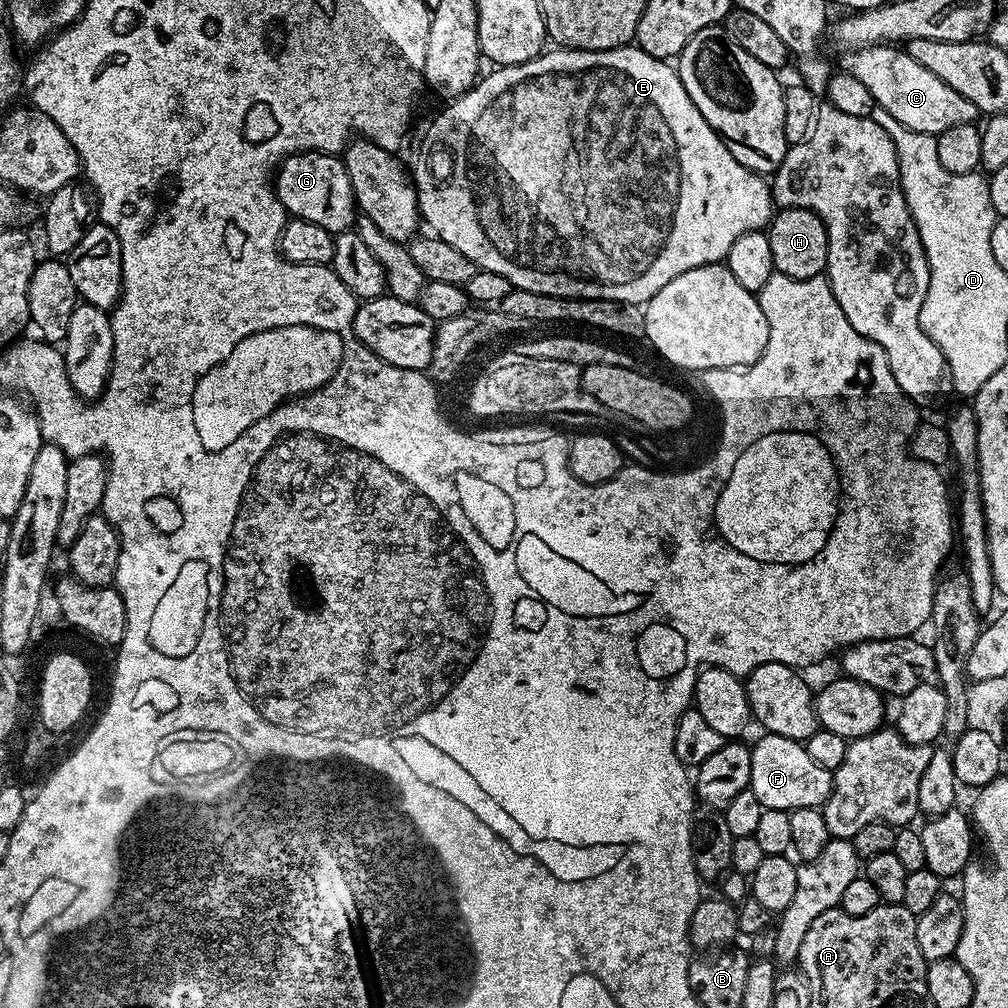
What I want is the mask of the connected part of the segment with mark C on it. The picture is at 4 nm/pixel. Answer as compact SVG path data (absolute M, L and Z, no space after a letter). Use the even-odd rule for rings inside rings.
M875 44L873 48L858 48L843 53L839 67L843 71L854 74L858 82L866 85L866 90L876 99L876 107L894 114L902 126L910 130L925 132L931 136L939 136L942 130L950 130L950 126L976 124L978 113L974 102L966 102L958 90L946 86L942 78L934 78L930 70L918 66L914 58L910 58L907 50L900 46Z

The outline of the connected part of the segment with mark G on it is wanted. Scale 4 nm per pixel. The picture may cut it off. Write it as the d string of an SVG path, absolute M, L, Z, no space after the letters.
M313 150L287 156L275 169L274 187L289 217L314 222L327 232L347 232L358 219L356 189L350 182L347 163L339 155Z

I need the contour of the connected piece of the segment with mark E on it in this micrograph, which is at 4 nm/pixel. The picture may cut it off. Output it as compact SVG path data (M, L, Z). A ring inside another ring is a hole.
M625 46L614 50L578 50L577 48L557 47L552 51L556 52L545 50L530 62L493 67L491 69L493 72L489 76L487 74L481 75L469 92L463 92L451 102L445 103L448 105L433 118L432 125L425 130L424 141L420 144L420 153L416 156L414 195L416 205L420 207L423 223L425 225L428 223L432 227L429 229L441 240L450 242L450 246L454 246L457 250L462 250L462 254L466 254L466 258L475 262L477 269L502 274L502 278L510 281L513 288L541 292L547 296L567 296L578 300L617 300L618 302L643 306L650 298L654 298L654 294L658 294L658 290L662 290L662 286L666 286L666 282L678 278L678 274L686 274L686 270L694 270L703 264L721 263L727 257L730 246L734 246L734 242L742 234L767 229L774 215L774 201L769 181L761 173L751 172L746 166L742 166L738 162L738 158L734 158L734 154L730 154L724 140L710 127L706 118L702 118L702 114L698 114L694 102L690 102L690 94L686 94L686 86L682 86L679 71L673 65L671 68L671 63L668 60L654 58L650 54L646 54L639 46Z

